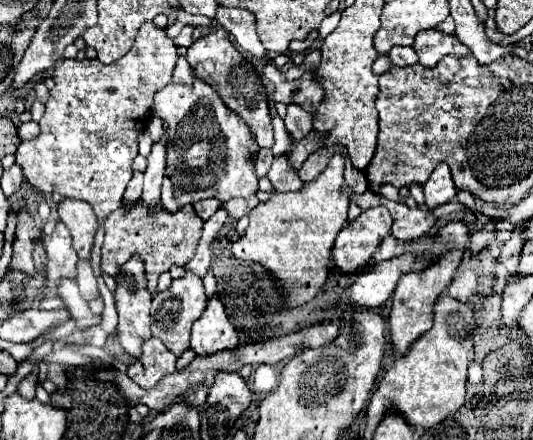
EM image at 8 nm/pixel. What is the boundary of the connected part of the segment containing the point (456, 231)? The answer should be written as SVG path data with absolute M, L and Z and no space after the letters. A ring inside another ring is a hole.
M460 220L448 222L430 238L430 244L434 248L438 248L440 252L430 256L428 266L422 268L420 272L408 272L400 278L400 284L392 296L392 312L390 312L392 344L398 350L398 354L404 354L406 348L416 338L420 338L426 330L432 328L432 306L434 306L436 298L440 296L440 292L444 292L448 288L448 284L462 260L468 238L470 238L470 234L468 234L468 226L464 222L460 222Z

